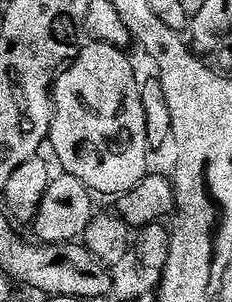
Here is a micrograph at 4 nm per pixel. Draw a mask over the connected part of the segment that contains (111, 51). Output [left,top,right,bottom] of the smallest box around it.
[48,41,150,199]

